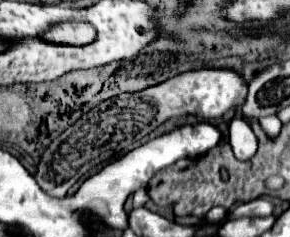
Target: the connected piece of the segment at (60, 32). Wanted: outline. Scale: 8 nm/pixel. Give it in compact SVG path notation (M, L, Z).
M59 22L45 30L41 38L59 46L87 46L97 40L97 30L89 22Z

